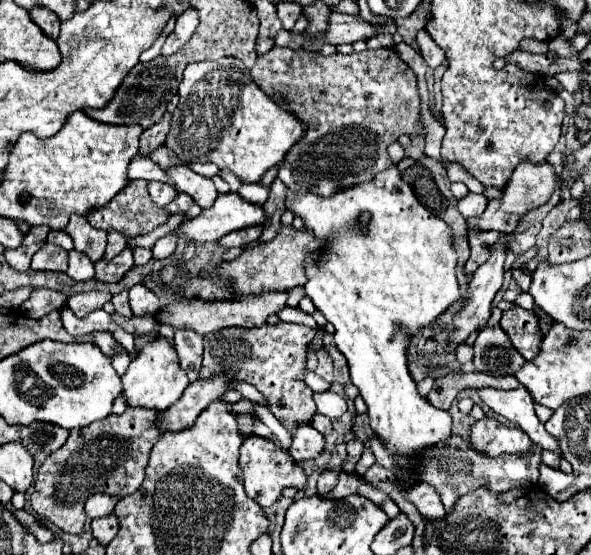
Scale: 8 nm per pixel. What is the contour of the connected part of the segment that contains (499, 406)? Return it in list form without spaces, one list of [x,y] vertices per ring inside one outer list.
[[[481,388],[479,396],[495,414],[507,418],[509,422],[517,424],[523,432],[527,432],[527,436],[543,450],[551,450],[557,456],[563,456],[559,448],[559,440],[551,436],[541,424],[541,420],[537,418],[533,410],[533,396],[527,394],[525,388],[519,388],[519,390]]]

